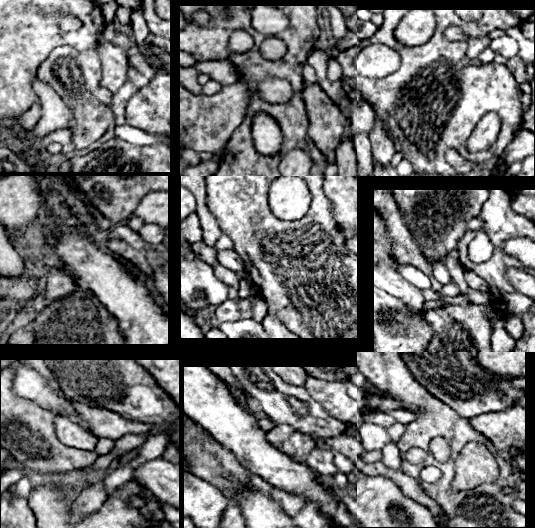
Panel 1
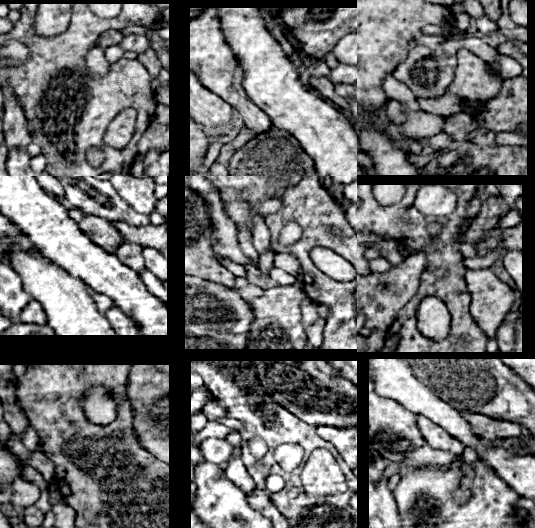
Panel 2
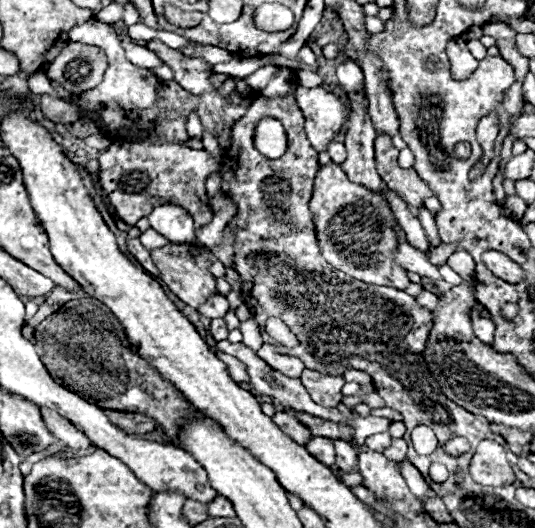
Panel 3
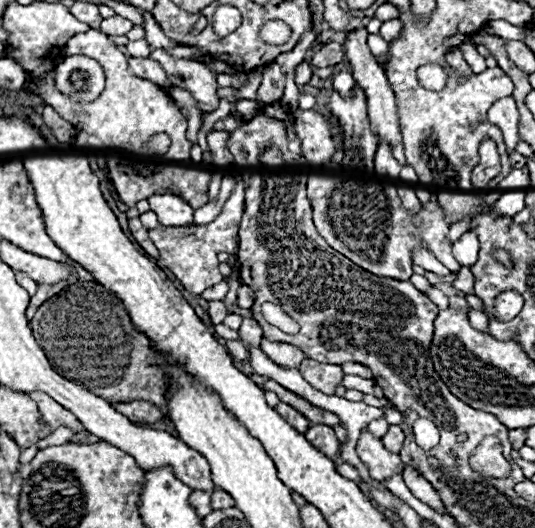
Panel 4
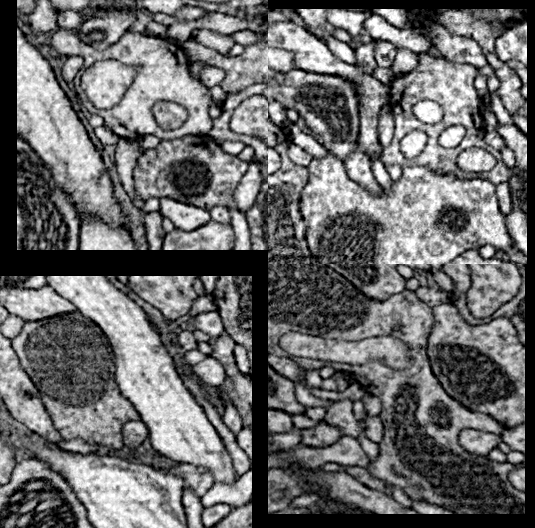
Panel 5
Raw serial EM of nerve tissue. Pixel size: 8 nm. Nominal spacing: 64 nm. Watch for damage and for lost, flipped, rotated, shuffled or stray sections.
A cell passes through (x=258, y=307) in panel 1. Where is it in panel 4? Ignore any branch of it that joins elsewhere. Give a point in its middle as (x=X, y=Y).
(x=251, y=334)

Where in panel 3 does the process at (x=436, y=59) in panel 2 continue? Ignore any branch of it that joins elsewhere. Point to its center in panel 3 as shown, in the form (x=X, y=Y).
(x=80, y=67)

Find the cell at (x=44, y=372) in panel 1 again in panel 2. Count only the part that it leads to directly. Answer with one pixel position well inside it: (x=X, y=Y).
(x=218, y=171)

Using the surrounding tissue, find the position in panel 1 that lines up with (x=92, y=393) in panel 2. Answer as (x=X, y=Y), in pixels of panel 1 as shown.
(x=283, y=190)

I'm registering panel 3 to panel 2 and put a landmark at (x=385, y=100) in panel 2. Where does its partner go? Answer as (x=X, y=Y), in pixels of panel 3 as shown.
(x=36, y=101)

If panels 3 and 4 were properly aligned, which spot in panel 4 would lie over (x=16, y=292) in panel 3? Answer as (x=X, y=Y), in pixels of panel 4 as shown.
(x=16, y=276)

